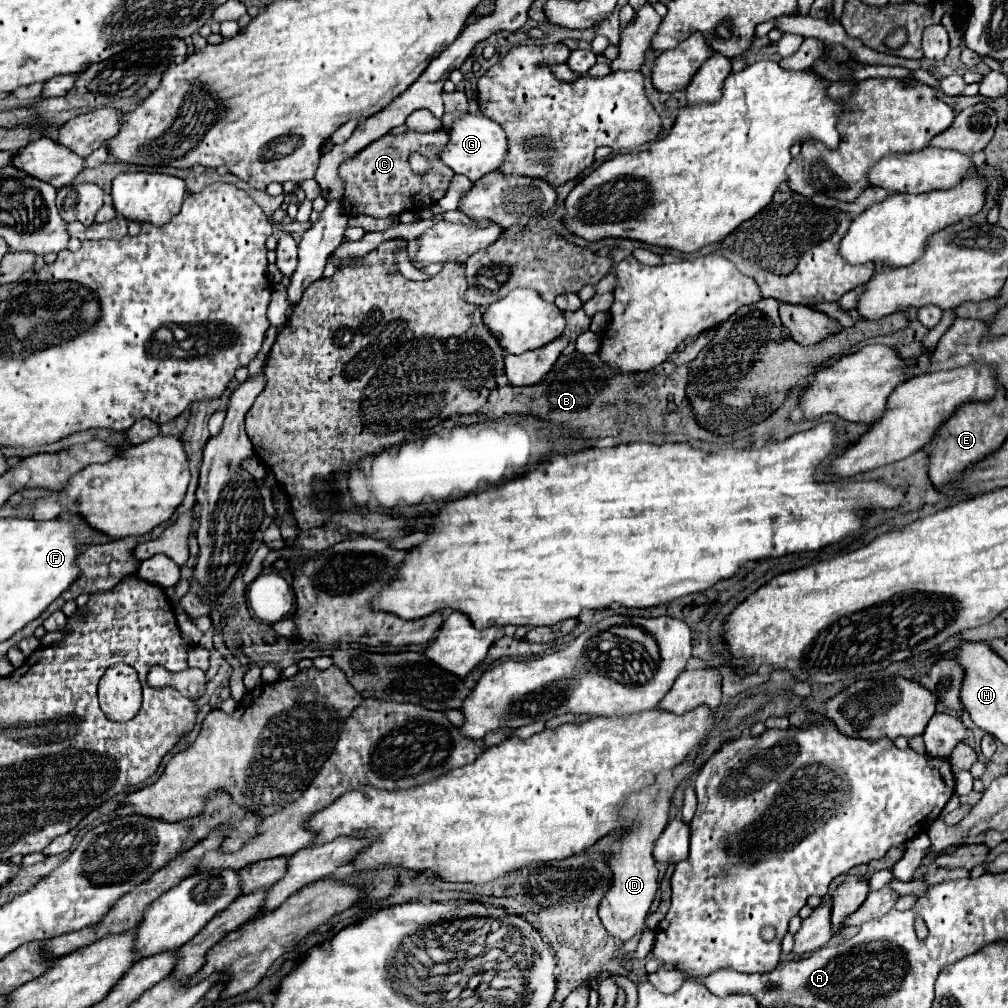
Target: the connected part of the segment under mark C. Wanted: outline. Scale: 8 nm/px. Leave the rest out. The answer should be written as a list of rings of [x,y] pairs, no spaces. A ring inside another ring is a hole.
[[[438,130],[438,132],[404,132],[398,136],[386,134],[360,150],[358,154],[346,158],[340,166],[340,178],[344,180],[344,196],[342,196],[342,208],[346,216],[358,216],[358,214],[368,214],[372,218],[388,218],[388,216],[398,216],[402,210],[418,210],[432,206],[436,200],[426,198],[424,192],[432,184],[448,184],[452,178],[452,170],[442,162],[440,154],[444,152],[448,144],[448,132]],[[412,152],[422,152],[428,154],[432,168],[426,176],[418,176],[410,170],[408,166],[408,156]]]

